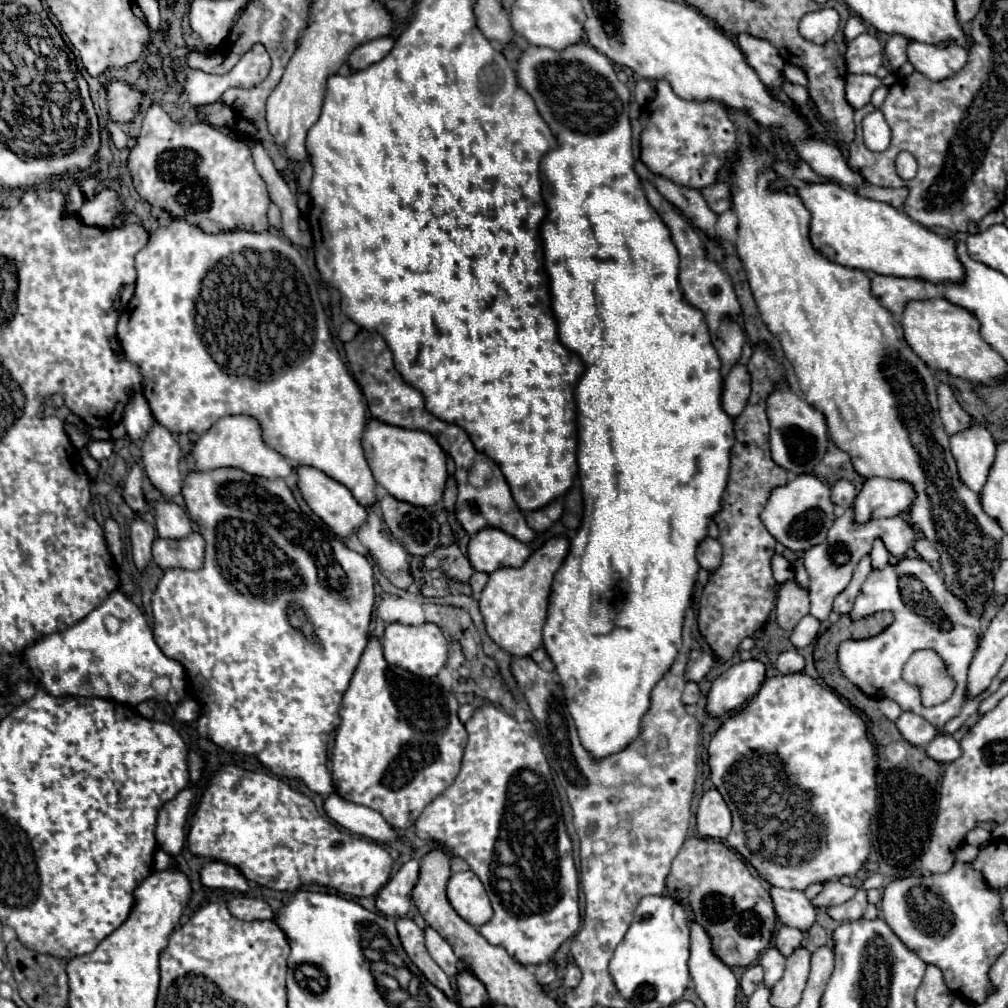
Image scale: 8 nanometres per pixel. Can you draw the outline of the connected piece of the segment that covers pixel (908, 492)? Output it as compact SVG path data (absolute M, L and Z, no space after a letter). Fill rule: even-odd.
M868 478L858 492L852 512L854 522L864 524L874 518L890 518L908 510L914 490L906 482L890 478Z

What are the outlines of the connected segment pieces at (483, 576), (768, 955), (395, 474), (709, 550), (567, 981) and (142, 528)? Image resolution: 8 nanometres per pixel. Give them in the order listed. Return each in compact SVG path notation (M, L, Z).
M474 572L474 574L472 574L470 586L472 586L472 590L474 590L474 598L478 598L478 594L482 592L482 588L484 588L484 584L486 584L486 580L488 580L488 574L486 574L486 572Z
M770 946L768 950L762 952L760 964L762 964L762 968L764 968L764 982L766 982L768 986L774 986L774 984L782 978L786 958L780 954L780 950L778 950L776 946Z
M372 418L366 424L362 446L376 482L384 486L388 494L406 502L416 502L418 506L434 506L442 500L446 484L446 454L432 434L392 426Z
M704 538L700 544L698 544L698 550L696 550L696 560L700 562L702 568L706 568L708 572L714 570L716 566L720 566L720 558L722 558L722 546L716 538Z
M568 964L568 972L566 972L566 976L564 976L564 988L576 988L578 986L578 982L580 982L580 970L578 970L578 966L576 964Z
M134 520L130 526L132 540L132 558L134 566L144 572L152 562L152 542L156 538L156 528L144 520Z

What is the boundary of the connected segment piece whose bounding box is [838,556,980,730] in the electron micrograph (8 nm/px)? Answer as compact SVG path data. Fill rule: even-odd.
M906 556L898 560L898 564L888 562L880 570L872 570L854 602L850 618L858 620L882 610L890 610L894 614L894 622L878 636L866 640L844 640L838 648L838 666L842 674L870 698L892 698L900 704L902 710L920 714L940 730L946 722L960 714L962 706L968 700L968 666L978 644L980 618L976 614L968 614L968 610L964 610L964 602L948 594L944 580L926 560L914 556ZM924 648L936 650L944 658L950 676L956 680L952 698L932 708L922 706L920 692L914 686L906 684L900 676L906 660L916 650Z

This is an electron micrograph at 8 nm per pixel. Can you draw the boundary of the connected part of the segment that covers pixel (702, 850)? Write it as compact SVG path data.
M688 838L672 862L666 890L680 904L694 910L696 920L712 934L716 956L730 968L750 966L770 946L776 928L772 898L760 880L752 876L740 854L726 844L708 838Z

